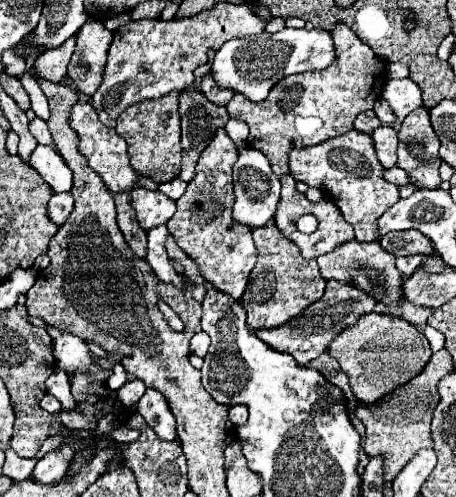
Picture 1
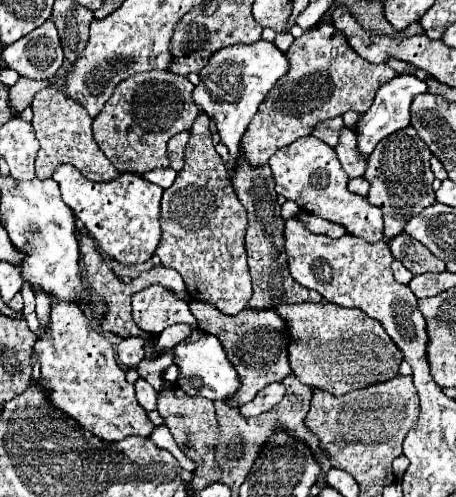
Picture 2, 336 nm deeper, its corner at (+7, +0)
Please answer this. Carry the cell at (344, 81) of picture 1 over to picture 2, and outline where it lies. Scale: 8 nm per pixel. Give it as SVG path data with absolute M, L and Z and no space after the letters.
M314 25L304 31L292 47L288 49L288 57L292 59L292 69L276 87L268 93L268 99L260 103L258 113L254 115L248 131L242 139L242 149L246 161L252 167L258 167L270 159L278 149L294 143L298 137L310 135L316 123L344 115L348 109L356 113L366 113L374 101L376 91L396 77L396 71L386 63L376 65L362 59L346 41L342 33L338 33L332 25Z

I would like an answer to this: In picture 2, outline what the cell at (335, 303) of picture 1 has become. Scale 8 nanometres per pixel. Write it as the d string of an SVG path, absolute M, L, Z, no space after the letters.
M192 301L190 309L198 319L198 329L212 333L224 341L228 359L232 359L236 371L244 379L240 393L236 393L236 395L232 395L232 399L228 399L230 405L240 407L240 405L252 401L252 397L256 397L256 393L260 389L264 389L270 383L282 381L284 377L288 377L292 373L290 361L288 361L290 331L286 327L286 321L278 315L276 309L268 309L268 311L242 309L238 315L224 315L214 305L208 305L202 301Z

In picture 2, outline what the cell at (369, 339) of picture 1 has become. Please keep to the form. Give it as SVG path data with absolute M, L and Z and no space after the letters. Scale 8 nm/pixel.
M298 303L298 305L278 305L276 307L284 319L288 319L288 329L292 331L292 347L290 347L290 363L292 373L304 383L314 389L324 389L332 395L346 395L354 389L364 389L382 381L388 381L398 375L400 363L404 361L402 351L396 347L396 343L390 339L390 335L384 331L376 319L368 317L362 309L346 309L332 303Z

